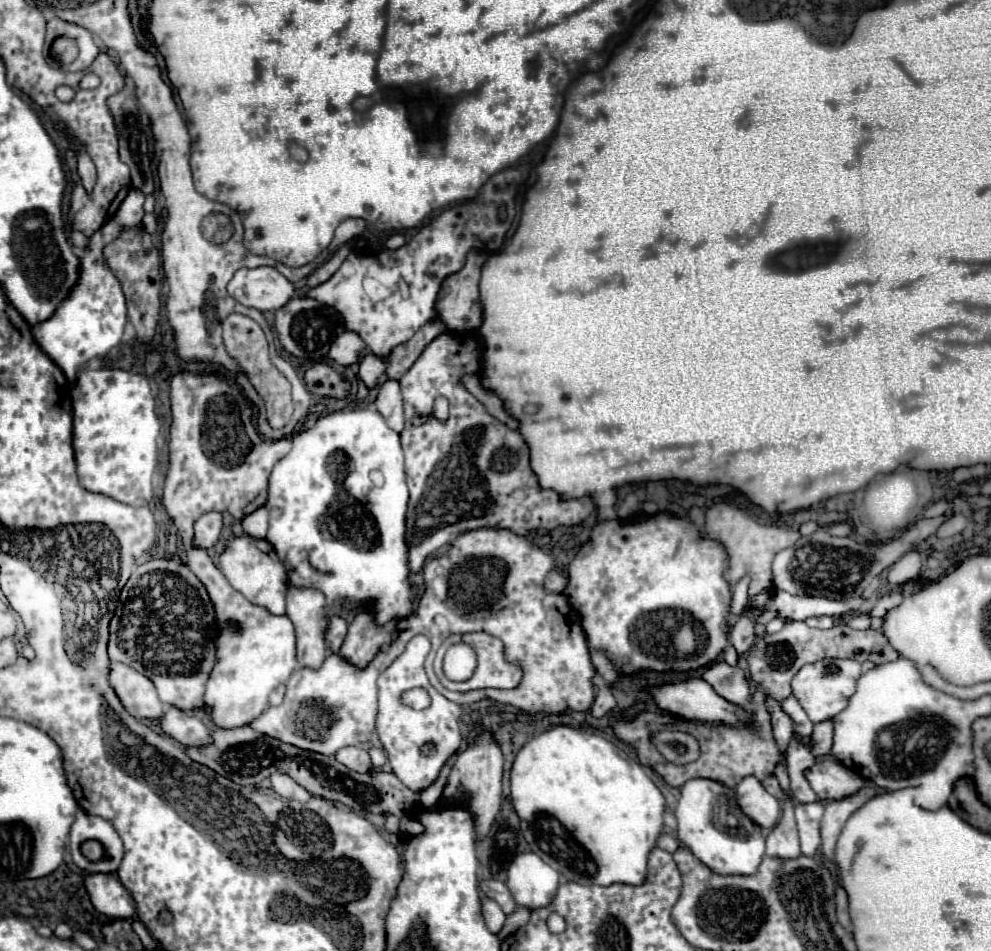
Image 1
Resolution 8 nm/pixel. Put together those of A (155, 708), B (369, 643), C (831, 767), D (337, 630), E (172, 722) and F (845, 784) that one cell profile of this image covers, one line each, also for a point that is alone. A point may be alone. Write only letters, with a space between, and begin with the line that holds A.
A
B
C F
D
E

